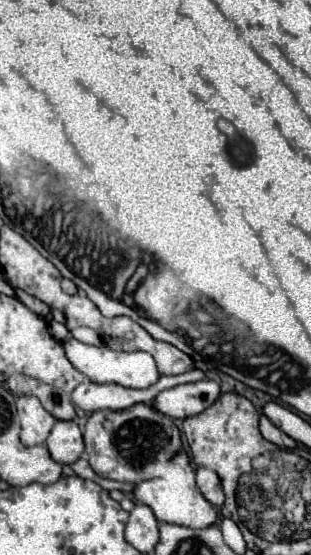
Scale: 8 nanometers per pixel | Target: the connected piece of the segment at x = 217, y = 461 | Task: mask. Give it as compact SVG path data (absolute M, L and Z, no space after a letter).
M220 394L218 400L206 408L206 412L198 414L198 416L190 416L184 420L184 436L190 444L194 462L198 466L210 468L214 470L224 486L224 494L226 494L226 502L222 504L222 514L224 518L234 520L236 524L242 524L238 520L238 512L236 512L236 486L238 486L238 478L246 472L250 472L250 462L252 458L271 452L278 447L270 442L266 442L262 438L260 430L258 430L258 410L254 408L254 404L238 394Z

